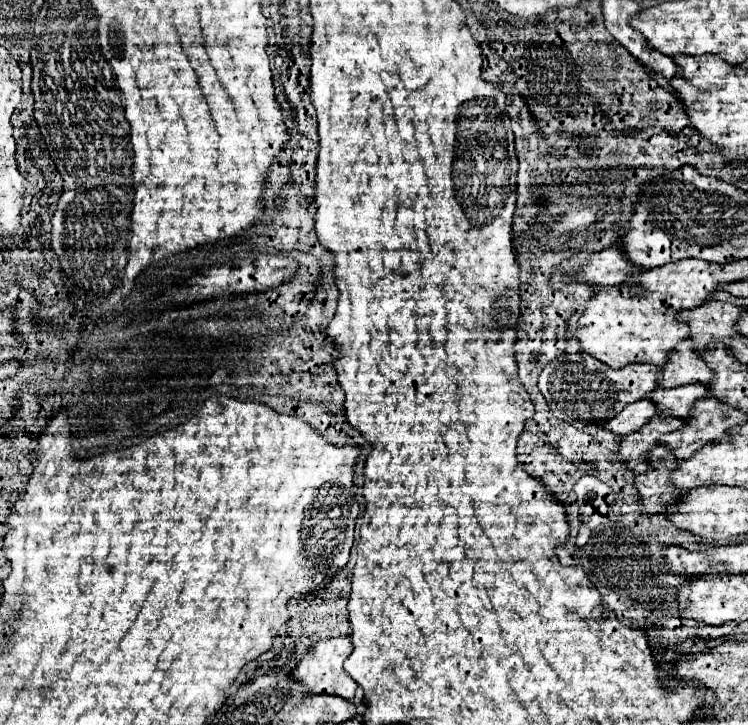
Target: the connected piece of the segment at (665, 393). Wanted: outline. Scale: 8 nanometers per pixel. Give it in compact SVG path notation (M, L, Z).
M682 385L676 389L654 389L648 397L652 401L660 401L660 413L672 417L688 417L694 403L710 395L706 385Z

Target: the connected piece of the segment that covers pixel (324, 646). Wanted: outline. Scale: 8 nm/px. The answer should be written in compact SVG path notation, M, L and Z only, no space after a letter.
M349 636L324 639L314 643L308 653L300 659L298 667L292 671L292 675L302 681L308 689L308 693L328 693L328 695L340 695L344 699L354 699L354 693L358 685L352 681L352 678L342 671L342 663L349 657L353 651L353 644Z

